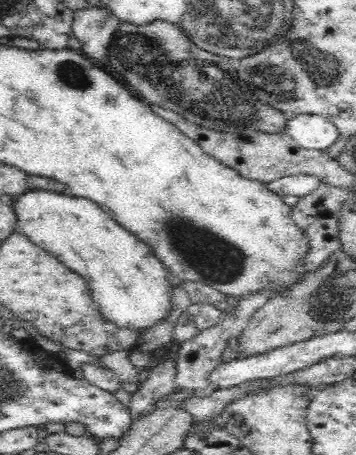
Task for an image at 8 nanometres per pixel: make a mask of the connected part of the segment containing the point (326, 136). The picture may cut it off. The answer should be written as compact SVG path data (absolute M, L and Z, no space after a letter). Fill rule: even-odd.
M299 114L288 118L284 130L302 148L325 152L338 140L340 131L316 114Z

